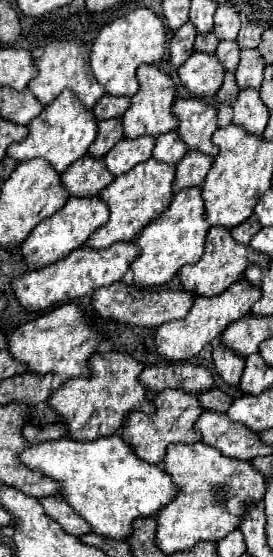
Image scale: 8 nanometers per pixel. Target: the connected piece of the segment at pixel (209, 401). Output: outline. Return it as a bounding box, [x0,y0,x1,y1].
[198,388,232,412]

